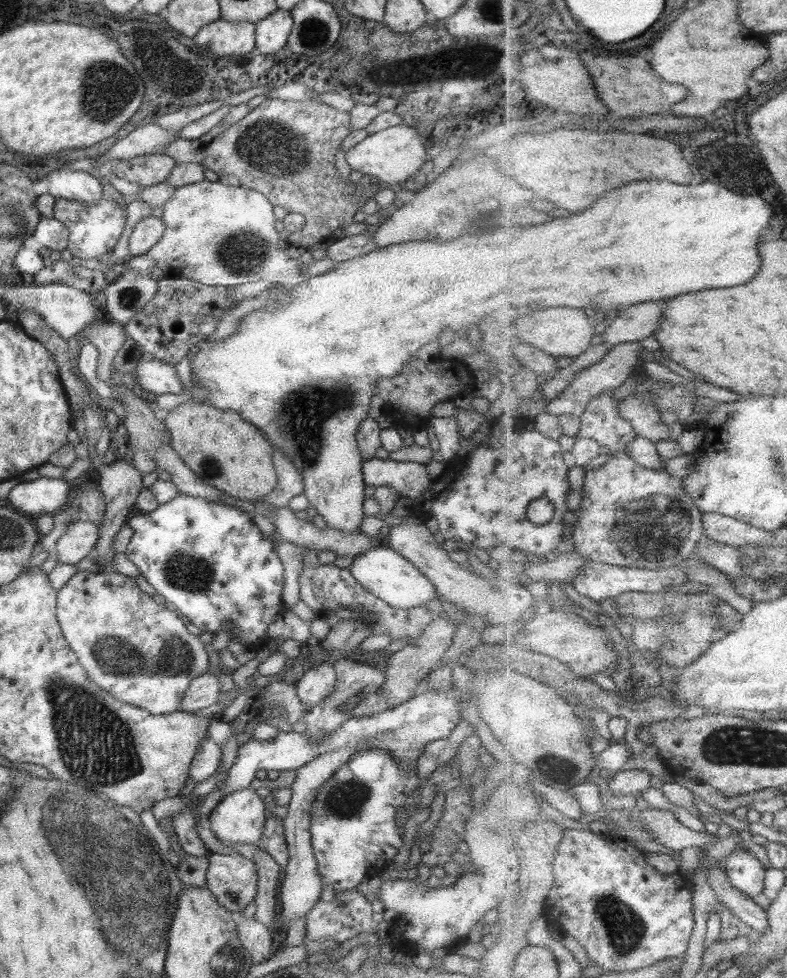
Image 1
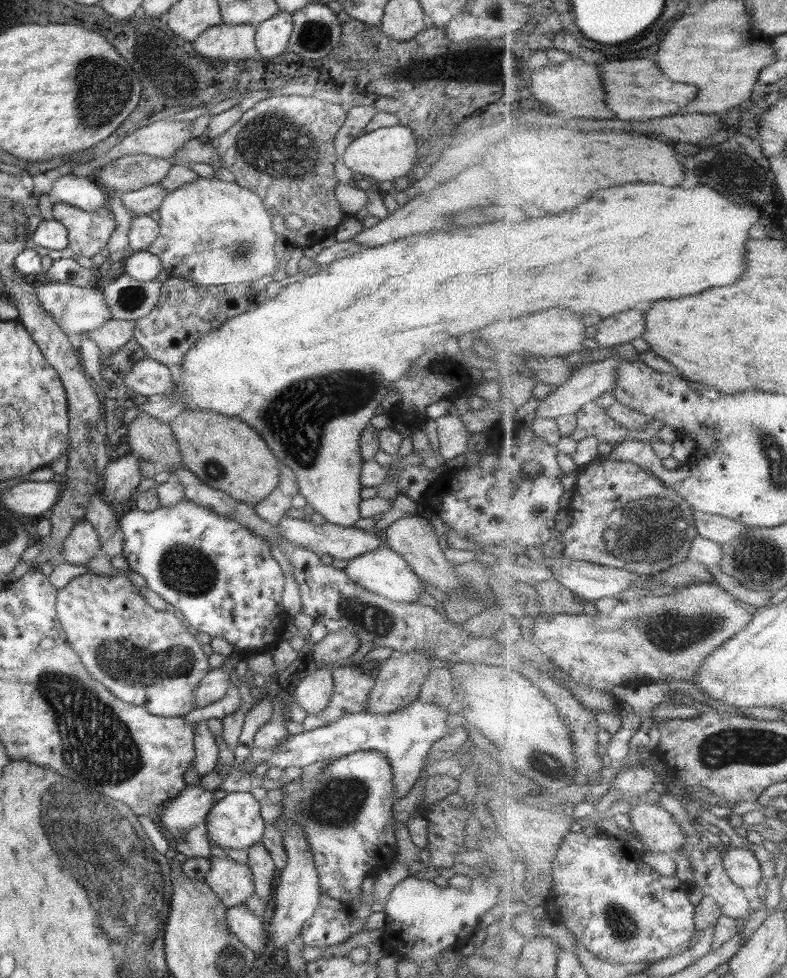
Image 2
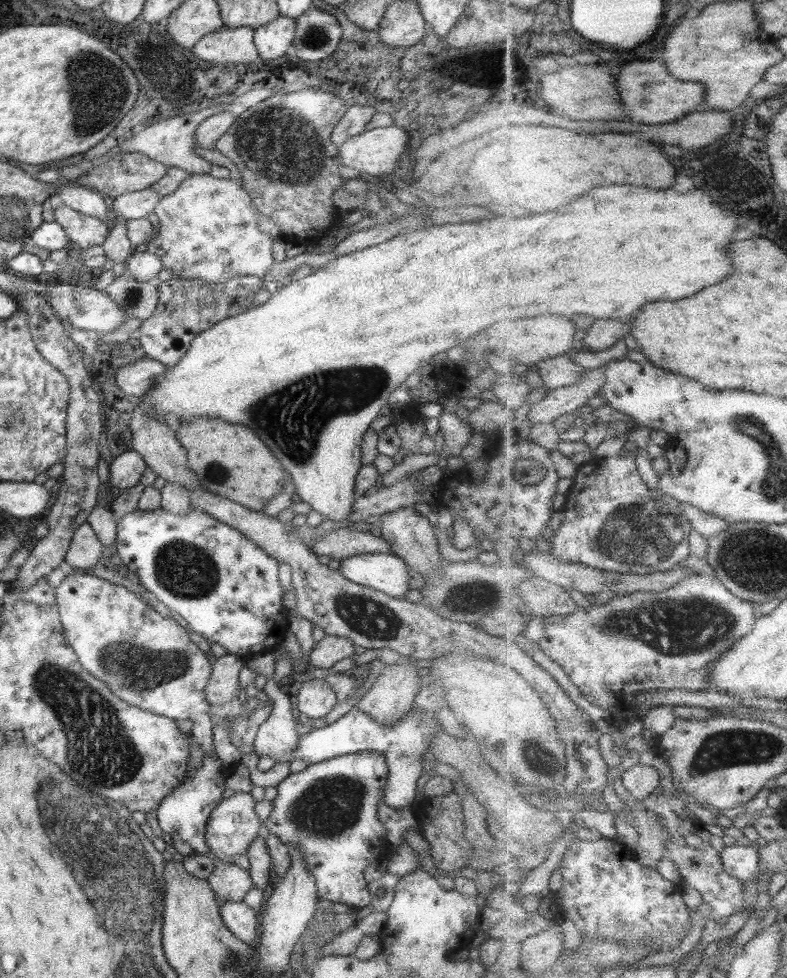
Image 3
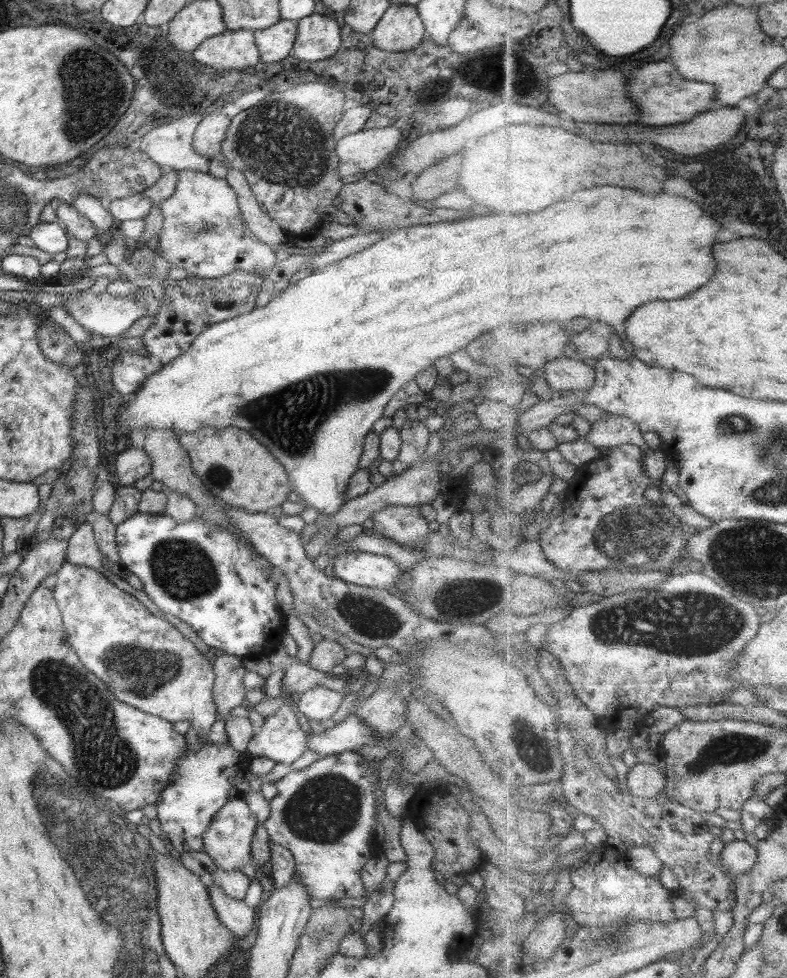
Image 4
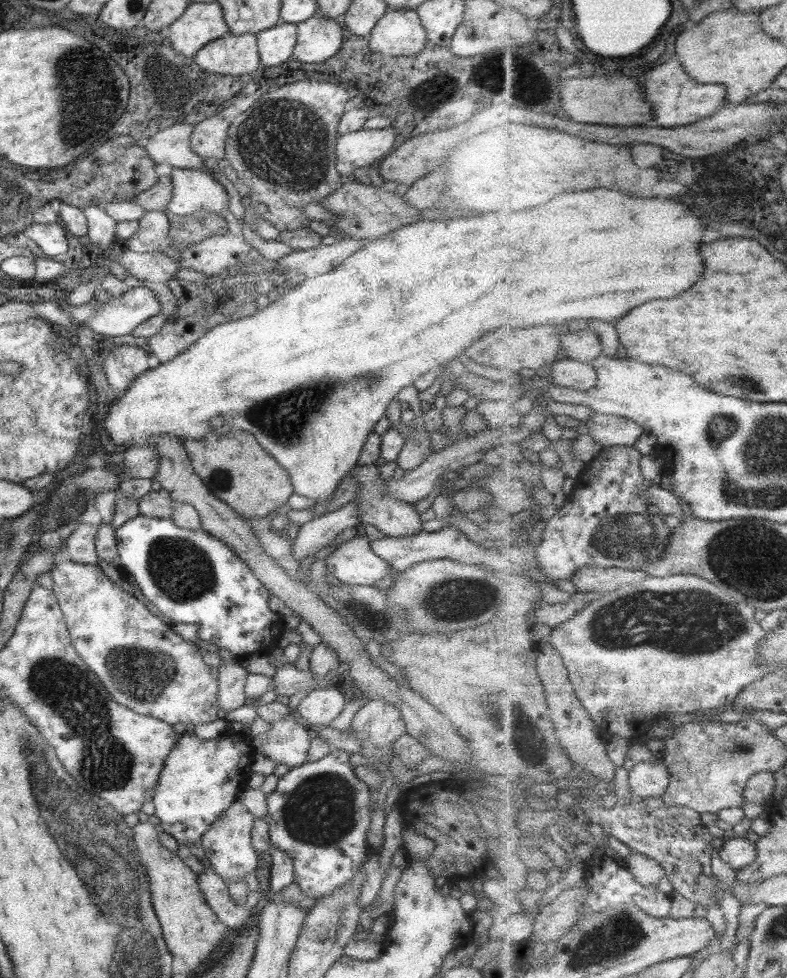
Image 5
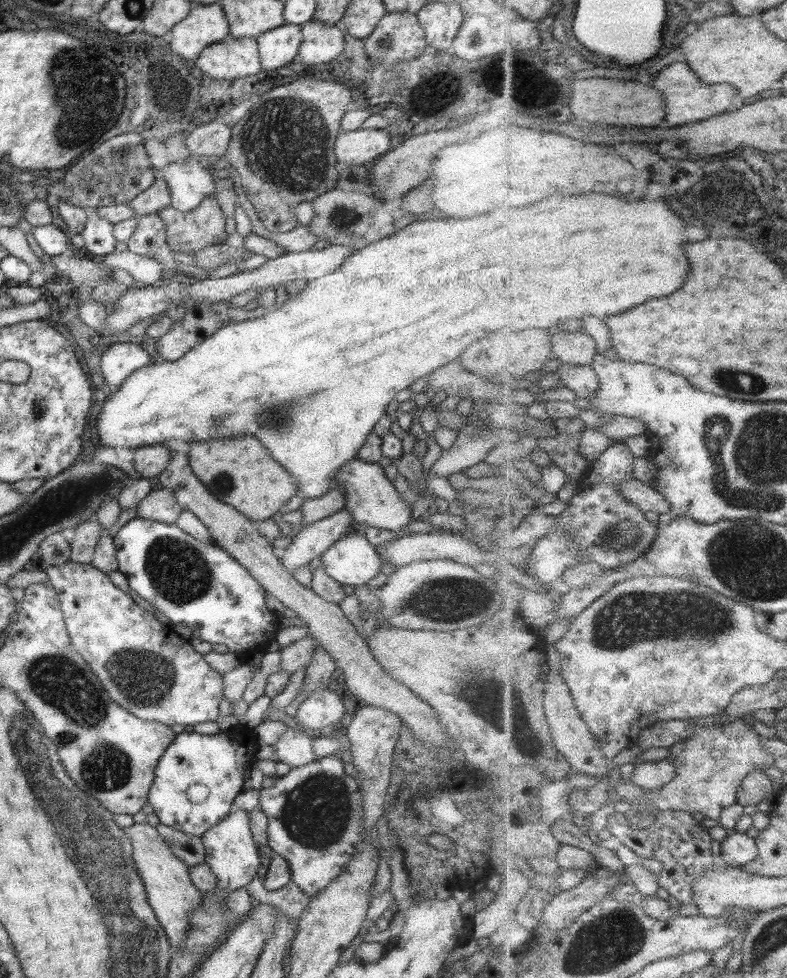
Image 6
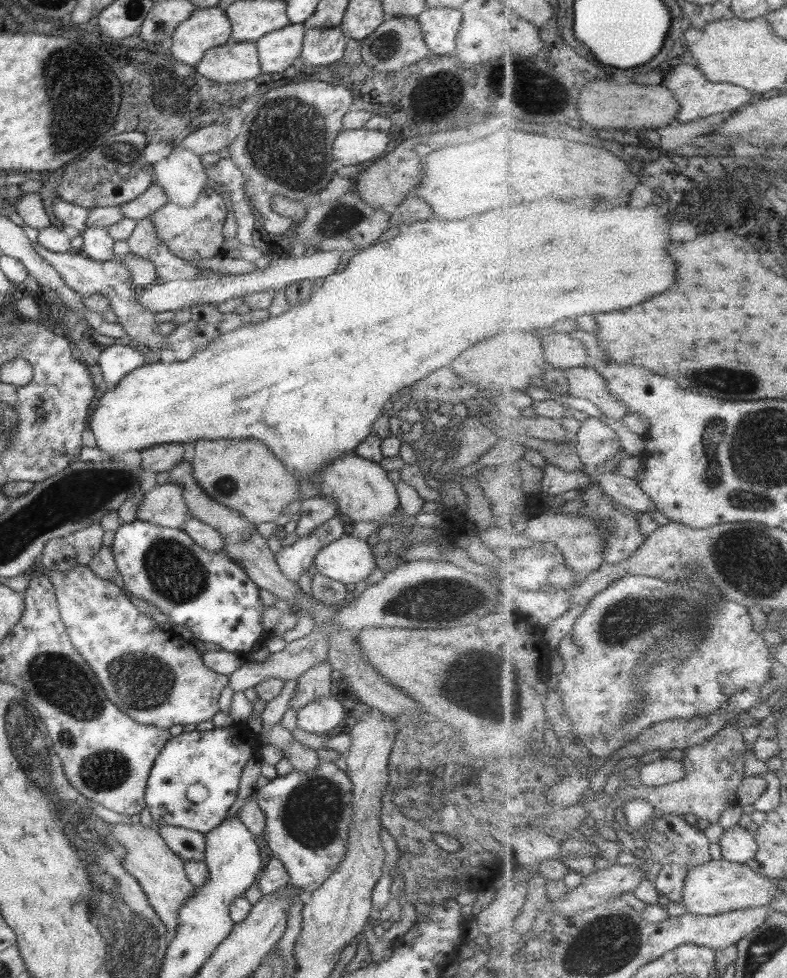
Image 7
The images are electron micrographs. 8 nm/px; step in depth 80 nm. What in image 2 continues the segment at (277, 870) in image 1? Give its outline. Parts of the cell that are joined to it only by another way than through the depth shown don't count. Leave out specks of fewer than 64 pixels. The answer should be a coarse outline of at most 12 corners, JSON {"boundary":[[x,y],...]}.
{"boundary":[[260,842],[246,850],[254,893],[271,903],[275,865]]}

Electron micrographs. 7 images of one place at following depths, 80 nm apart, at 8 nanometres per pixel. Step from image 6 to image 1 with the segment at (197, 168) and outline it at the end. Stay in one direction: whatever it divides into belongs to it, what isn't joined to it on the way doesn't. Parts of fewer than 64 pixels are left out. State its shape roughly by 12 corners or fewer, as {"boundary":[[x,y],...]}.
{"boundary":[[220,181],[177,187],[146,252],[164,277],[290,288],[272,203]]}

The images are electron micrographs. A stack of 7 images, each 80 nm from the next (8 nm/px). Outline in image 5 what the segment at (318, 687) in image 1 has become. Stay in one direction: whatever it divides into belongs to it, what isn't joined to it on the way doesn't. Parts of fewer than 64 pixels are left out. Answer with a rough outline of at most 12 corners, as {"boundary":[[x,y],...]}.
{"boundary":[[335,686],[313,689],[295,710],[304,723],[326,727],[348,701]]}

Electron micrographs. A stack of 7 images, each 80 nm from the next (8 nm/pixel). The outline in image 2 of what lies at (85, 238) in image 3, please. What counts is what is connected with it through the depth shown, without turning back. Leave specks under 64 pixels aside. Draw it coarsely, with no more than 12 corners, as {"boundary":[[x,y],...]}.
{"boundary":[[53,202],[73,254],[90,258],[114,229],[109,210]]}

